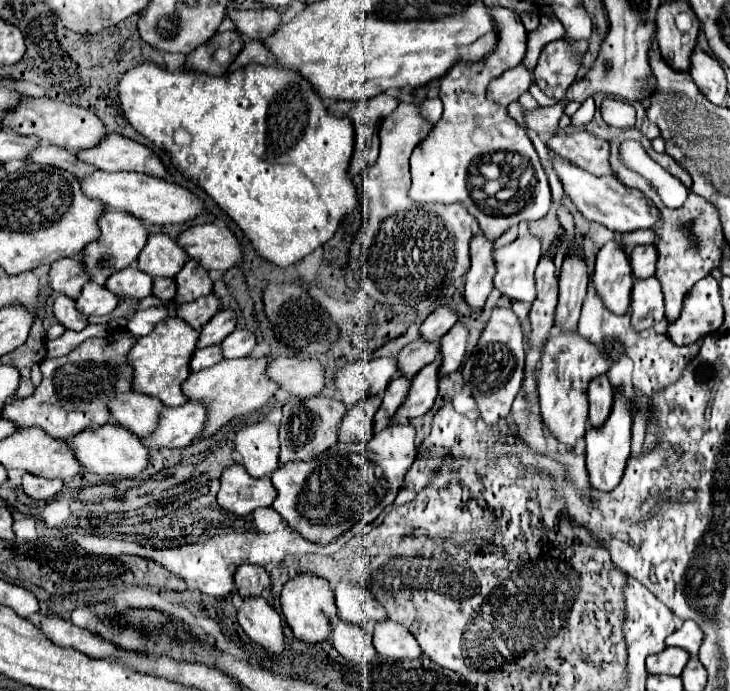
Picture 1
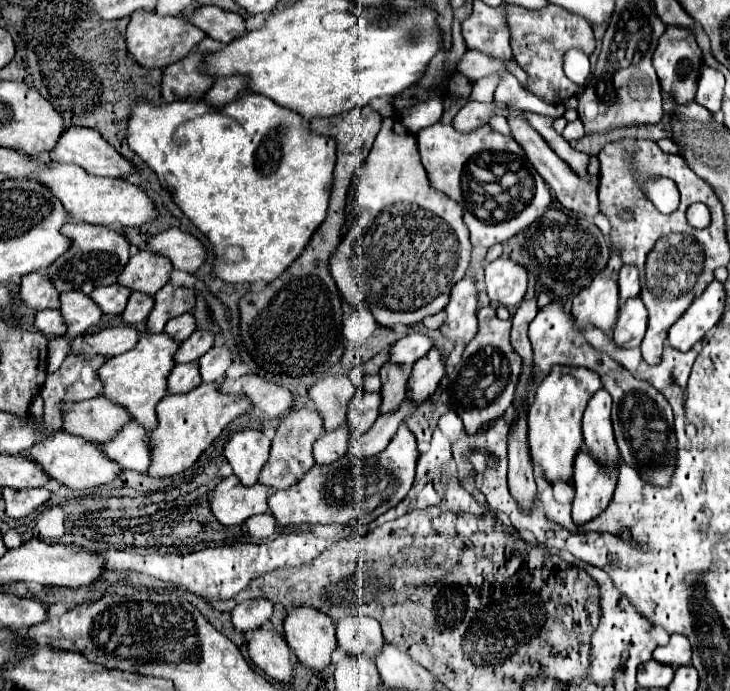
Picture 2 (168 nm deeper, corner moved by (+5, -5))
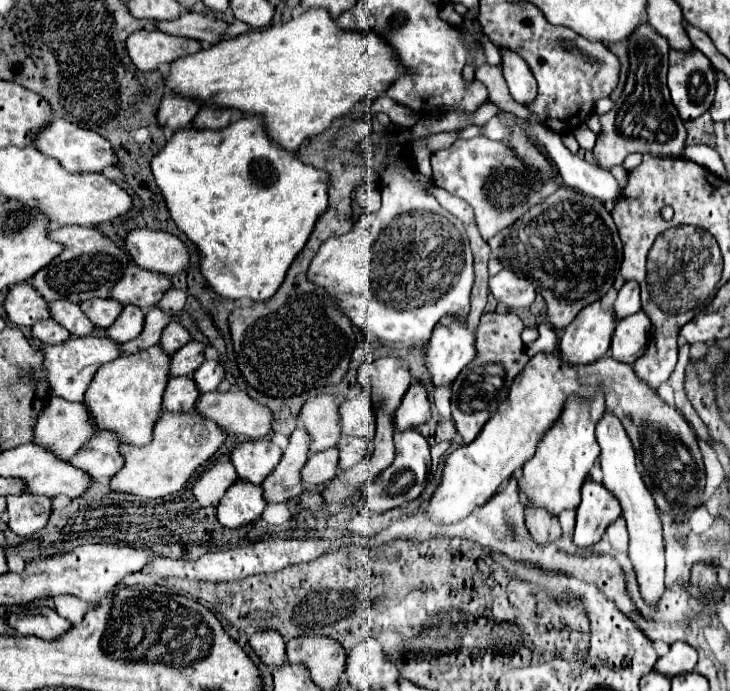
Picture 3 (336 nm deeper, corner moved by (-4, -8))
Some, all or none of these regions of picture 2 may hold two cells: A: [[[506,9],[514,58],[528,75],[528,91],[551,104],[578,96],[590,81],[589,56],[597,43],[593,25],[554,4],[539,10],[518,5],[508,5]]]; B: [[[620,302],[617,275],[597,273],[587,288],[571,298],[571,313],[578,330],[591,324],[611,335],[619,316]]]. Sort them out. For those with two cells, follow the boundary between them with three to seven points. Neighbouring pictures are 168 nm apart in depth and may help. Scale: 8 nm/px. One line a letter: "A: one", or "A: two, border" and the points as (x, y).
A: two, border (588, 57), (578, 47), (570, 47), (562, 55), (564, 74), (580, 89)
B: one

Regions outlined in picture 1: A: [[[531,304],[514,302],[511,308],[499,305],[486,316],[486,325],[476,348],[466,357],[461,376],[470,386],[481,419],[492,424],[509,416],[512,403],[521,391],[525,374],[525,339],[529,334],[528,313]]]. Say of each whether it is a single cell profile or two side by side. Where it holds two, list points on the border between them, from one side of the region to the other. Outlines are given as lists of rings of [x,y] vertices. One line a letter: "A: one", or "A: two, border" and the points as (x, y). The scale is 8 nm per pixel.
A: two, border (512, 308), (520, 322), (526, 335)

